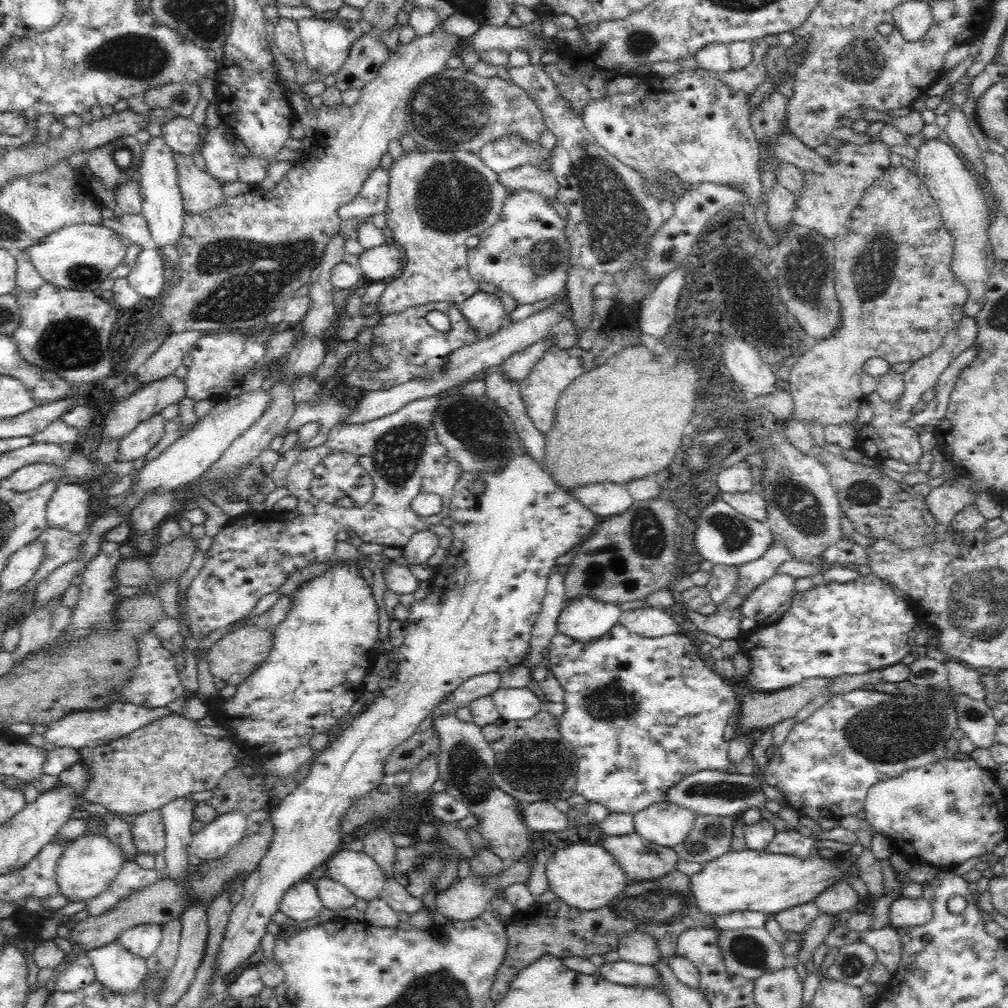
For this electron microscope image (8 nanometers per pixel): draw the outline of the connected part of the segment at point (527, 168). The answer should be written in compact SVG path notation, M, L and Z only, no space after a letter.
M532 165L518 166L512 170L498 173L498 183L510 191L528 189L539 192L542 196L555 198L558 192L556 177L552 171L542 171Z

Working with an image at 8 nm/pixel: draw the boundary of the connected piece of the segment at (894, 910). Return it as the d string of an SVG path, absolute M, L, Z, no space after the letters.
M923 897L916 900L898 898L890 906L889 925L895 929L900 926L922 926L930 922L933 916L932 904Z

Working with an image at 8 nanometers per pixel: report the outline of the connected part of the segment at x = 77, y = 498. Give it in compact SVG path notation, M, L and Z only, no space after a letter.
M84 481L60 482L47 504L47 521L52 526L65 525L76 534L86 533L91 504L90 488Z

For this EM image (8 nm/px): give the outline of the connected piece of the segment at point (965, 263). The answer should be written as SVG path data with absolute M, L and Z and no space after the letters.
M939 139L925 140L917 150L914 171L928 187L940 209L944 226L954 237L952 270L956 279L964 284L970 293L964 306L964 315L974 318L983 310L986 303L987 281L991 274L989 268L992 266L992 260L988 257L988 251L991 250L988 224L991 221L984 194L968 168L958 158L958 154L948 144Z

